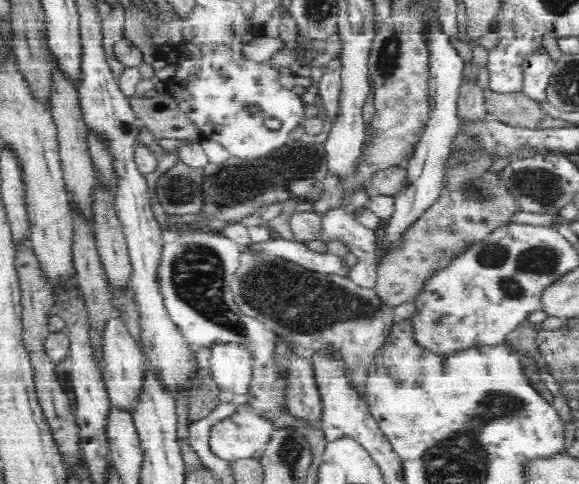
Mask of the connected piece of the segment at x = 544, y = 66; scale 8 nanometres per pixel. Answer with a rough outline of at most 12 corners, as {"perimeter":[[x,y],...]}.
{"perimeter":[[545,50],[525,62],[523,94],[538,105],[554,64]]}

